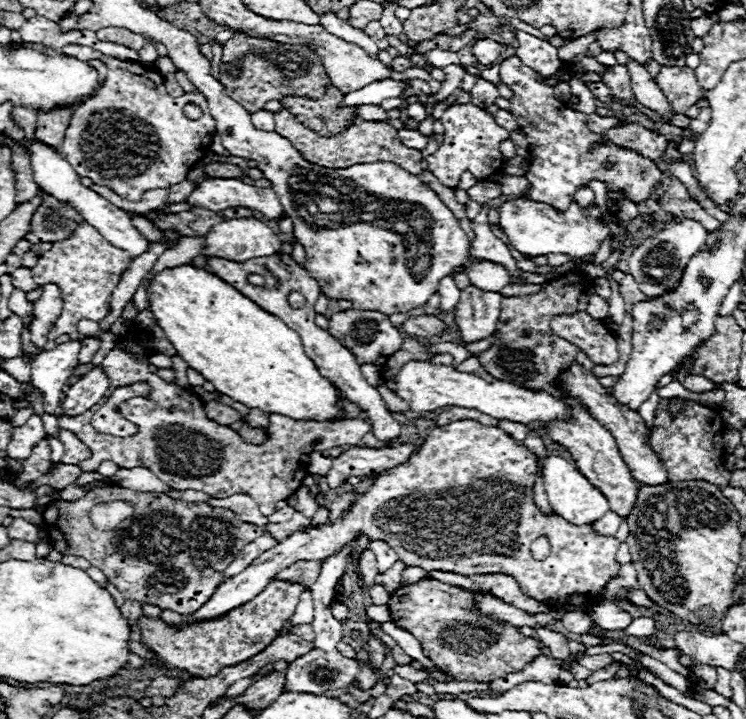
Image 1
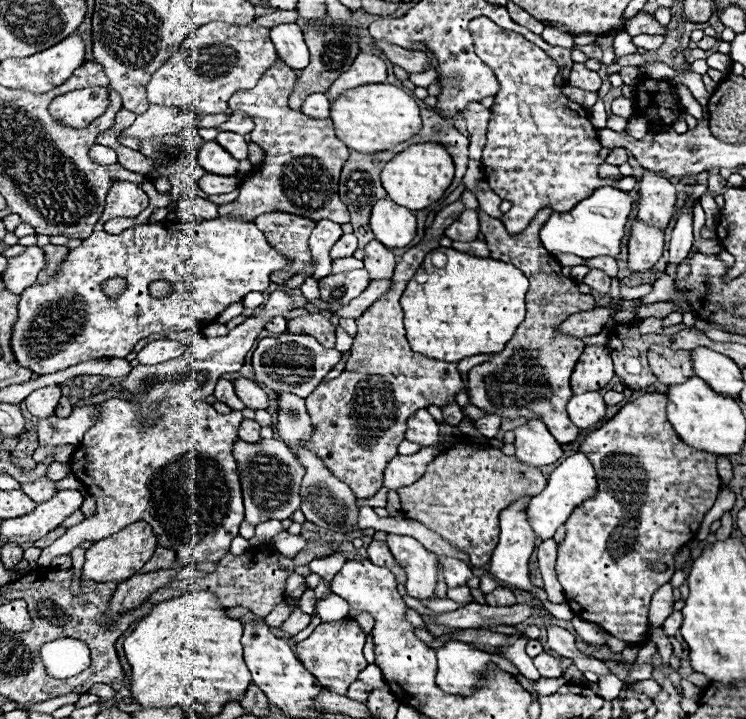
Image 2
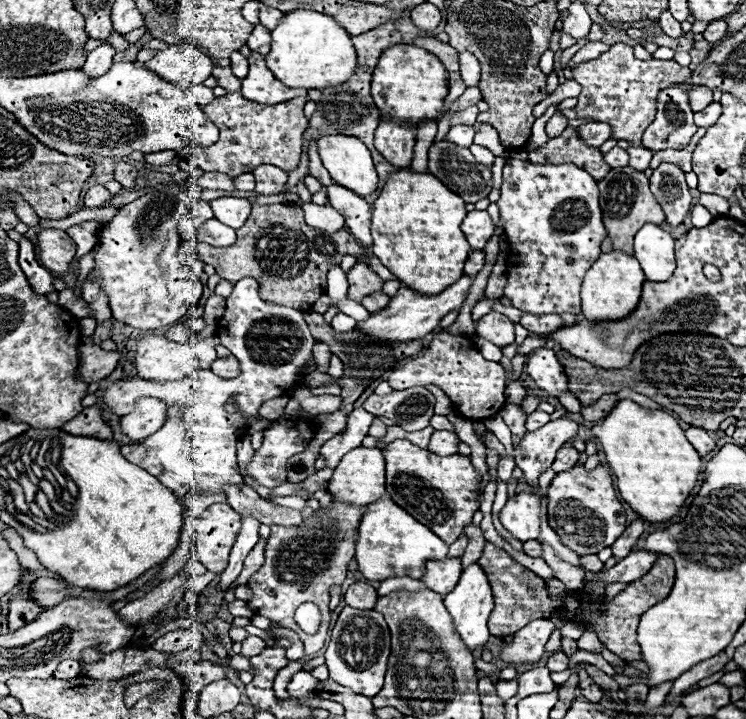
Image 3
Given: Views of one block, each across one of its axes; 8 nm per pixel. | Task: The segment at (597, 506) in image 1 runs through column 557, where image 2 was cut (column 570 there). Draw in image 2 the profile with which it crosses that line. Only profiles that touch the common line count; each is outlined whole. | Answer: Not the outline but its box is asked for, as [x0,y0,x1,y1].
[526,452,596,540]

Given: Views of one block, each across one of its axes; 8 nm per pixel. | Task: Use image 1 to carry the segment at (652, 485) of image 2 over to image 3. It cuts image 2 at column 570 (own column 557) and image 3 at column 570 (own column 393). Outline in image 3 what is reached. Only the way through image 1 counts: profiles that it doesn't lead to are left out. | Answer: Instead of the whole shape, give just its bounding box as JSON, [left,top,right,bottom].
[548,466,626,554]

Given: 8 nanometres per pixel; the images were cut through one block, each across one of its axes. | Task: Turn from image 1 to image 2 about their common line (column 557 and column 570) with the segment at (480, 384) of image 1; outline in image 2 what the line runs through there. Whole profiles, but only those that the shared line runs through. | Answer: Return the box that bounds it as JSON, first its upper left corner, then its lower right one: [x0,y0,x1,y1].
[566,392,606,428]

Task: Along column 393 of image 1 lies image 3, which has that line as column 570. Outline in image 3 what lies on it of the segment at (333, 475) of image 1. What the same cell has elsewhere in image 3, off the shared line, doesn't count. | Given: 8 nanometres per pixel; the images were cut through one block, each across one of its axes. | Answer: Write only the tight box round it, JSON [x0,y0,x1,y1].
[552,446,580,472]

